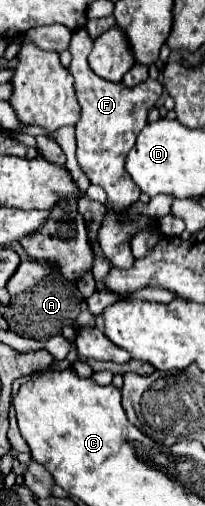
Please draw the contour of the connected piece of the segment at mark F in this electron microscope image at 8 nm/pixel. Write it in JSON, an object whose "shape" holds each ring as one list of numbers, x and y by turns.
{"shape":[[79,28,79,32,73,32,69,52,73,56,71,60,71,74,75,78,75,94,81,104,81,120,77,122,77,160,85,176,91,180,91,184,101,186,107,192,107,214,101,224,99,232,99,242,105,252,105,256,111,260,113,266,117,268,129,268,133,264,133,254,129,246,129,238,153,224,149,218,129,216,127,209,139,200,139,186,127,176,125,170,125,160,129,150,135,146,135,140,139,132,147,126,147,114,151,108,155,108,157,98,163,92,163,86,159,80,147,78,143,84,127,88,121,82,109,82,99,78,91,68,89,68,89,54,93,48,93,38,85,28]]}

